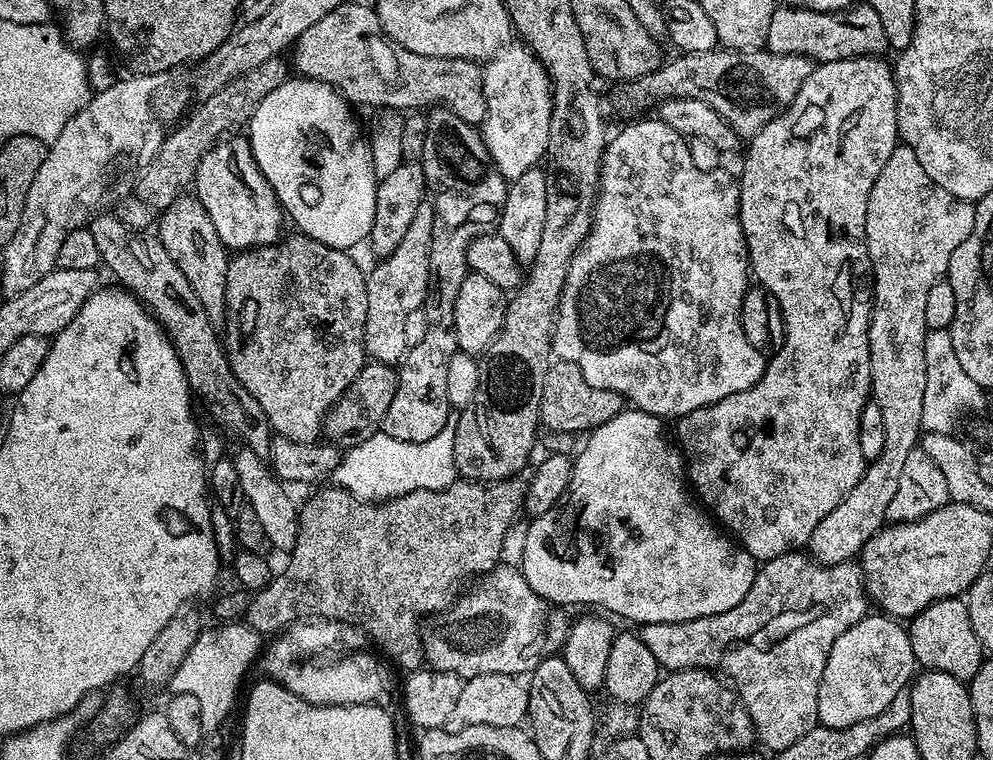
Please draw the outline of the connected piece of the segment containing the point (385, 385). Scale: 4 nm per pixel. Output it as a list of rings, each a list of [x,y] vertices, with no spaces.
[[[365,363],[364,369],[358,378],[354,378],[354,382],[350,382],[340,401],[324,415],[323,435],[337,448],[347,450],[381,431],[386,410],[390,410],[390,401],[394,398],[394,390],[398,390],[396,374],[397,369],[391,364]]]

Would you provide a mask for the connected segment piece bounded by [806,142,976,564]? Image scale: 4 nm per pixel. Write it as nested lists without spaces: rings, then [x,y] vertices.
[[[902,142],[897,143],[894,154],[890,154],[878,178],[874,178],[874,190],[870,190],[870,198],[866,202],[866,246],[872,263],[873,295],[868,341],[871,399],[876,400],[882,409],[886,439],[882,454],[865,467],[862,478],[858,478],[858,486],[854,486],[854,490],[842,498],[838,507],[830,510],[830,514],[826,514],[826,518],[814,526],[814,534],[810,534],[806,548],[819,564],[847,564],[855,561],[868,539],[885,527],[890,501],[898,491],[898,477],[902,475],[906,454],[910,454],[910,450],[921,443],[922,404],[926,389],[926,338],[929,332],[926,326],[926,297],[934,287],[934,282],[947,277],[954,250],[958,250],[958,246],[970,238],[970,230],[974,230],[975,213],[976,204],[973,201],[958,198],[950,194],[950,190],[942,190],[942,186],[938,186],[938,182],[934,182],[934,178],[922,170],[922,162],[918,162],[914,150]]]

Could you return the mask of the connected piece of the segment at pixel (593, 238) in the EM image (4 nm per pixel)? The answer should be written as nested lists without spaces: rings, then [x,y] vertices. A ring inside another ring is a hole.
[[[658,118],[626,125],[617,136],[615,133],[604,147],[604,157],[600,167],[600,190],[596,193],[592,229],[588,231],[582,246],[574,254],[570,270],[566,274],[566,286],[562,290],[562,298],[556,308],[556,320],[553,326],[552,351],[555,359],[578,366],[578,370],[582,370],[590,386],[598,386],[602,390],[614,390],[619,396],[623,396],[633,409],[648,412],[651,416],[661,418],[685,416],[722,398],[730,398],[730,394],[750,390],[750,386],[754,386],[764,376],[765,353],[750,346],[750,338],[746,338],[740,325],[744,293],[750,287],[750,265],[748,247],[744,241],[740,221],[740,185],[734,179],[733,173],[731,176],[724,171],[698,170],[698,166],[694,166],[694,161],[690,158],[688,140]]]

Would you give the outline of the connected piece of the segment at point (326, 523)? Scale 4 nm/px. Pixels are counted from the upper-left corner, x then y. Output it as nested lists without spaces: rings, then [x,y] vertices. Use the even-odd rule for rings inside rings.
[[[460,478],[457,479],[455,484],[446,486],[437,492],[434,490],[414,490],[410,494],[402,494],[392,500],[383,502],[359,500],[354,494],[347,492],[345,488],[337,488],[335,486],[324,488],[321,492],[314,493],[305,504],[302,504],[298,512],[296,543],[290,549],[292,557],[289,558],[288,565],[281,572],[279,569],[275,573],[274,579],[261,592],[255,593],[249,599],[248,608],[244,611],[242,617],[243,623],[250,625],[254,631],[261,634],[267,634],[267,632],[279,633],[289,625],[311,617],[357,624],[363,628],[369,641],[373,645],[376,643],[398,667],[408,668],[407,670],[419,669],[426,660],[426,644],[422,639],[422,628],[420,632],[420,619],[423,616],[432,616],[435,612],[441,611],[440,613],[443,613],[451,608],[461,595],[462,589],[465,587],[464,579],[467,576],[473,575],[472,577],[479,578],[484,573],[491,572],[493,568],[501,563],[502,557],[500,555],[504,552],[504,539],[507,538],[508,531],[511,530],[512,523],[516,520],[516,515],[521,515],[524,506],[525,487],[525,481],[520,478],[489,484]]]

